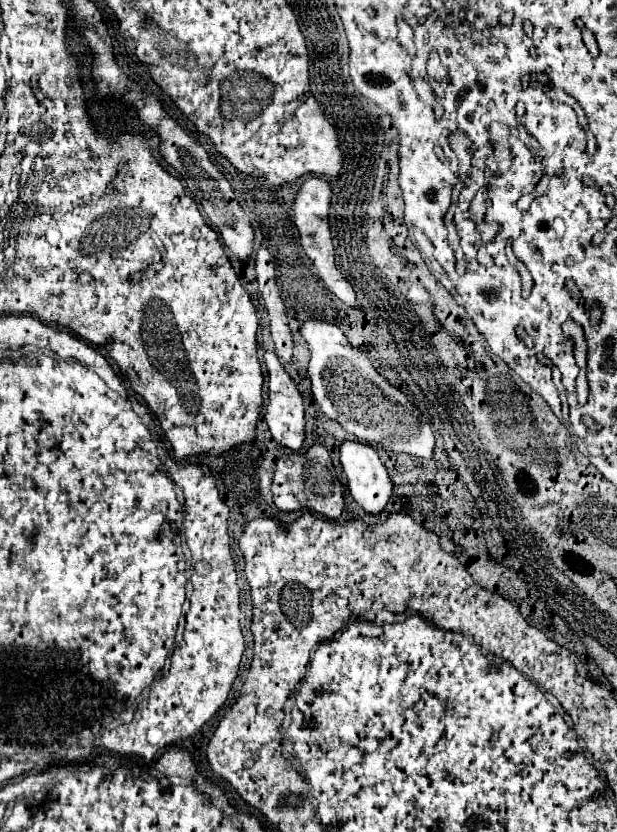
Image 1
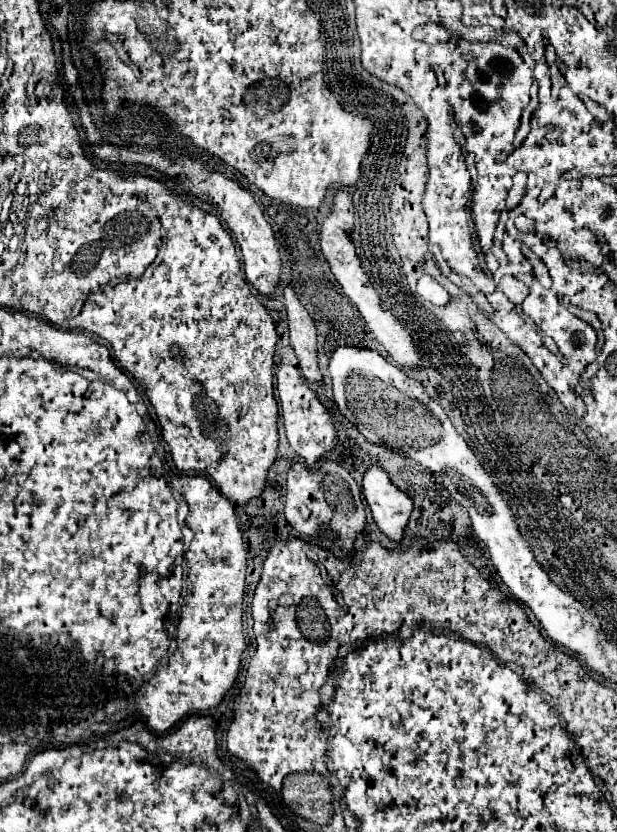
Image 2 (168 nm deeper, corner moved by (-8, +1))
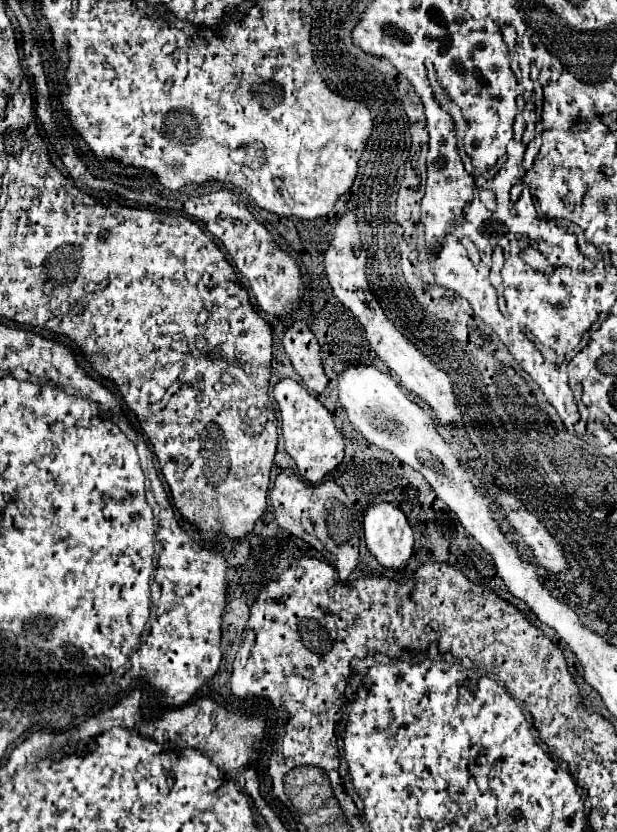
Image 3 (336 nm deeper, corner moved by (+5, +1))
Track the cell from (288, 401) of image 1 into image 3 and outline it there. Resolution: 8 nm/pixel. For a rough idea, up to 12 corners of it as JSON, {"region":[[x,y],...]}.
{"region":[[281,380],[285,450],[317,484],[343,460],[333,414],[295,380]]}

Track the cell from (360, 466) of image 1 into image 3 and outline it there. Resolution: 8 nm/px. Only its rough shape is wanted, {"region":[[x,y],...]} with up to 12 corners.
{"region":[[393,504],[365,512],[365,544],[383,568],[403,572],[413,530]]}

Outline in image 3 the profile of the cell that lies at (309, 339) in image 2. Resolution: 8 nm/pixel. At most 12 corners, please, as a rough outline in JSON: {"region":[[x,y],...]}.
{"region":[[301,320],[283,334],[295,372],[321,394],[329,378],[319,342]]}

